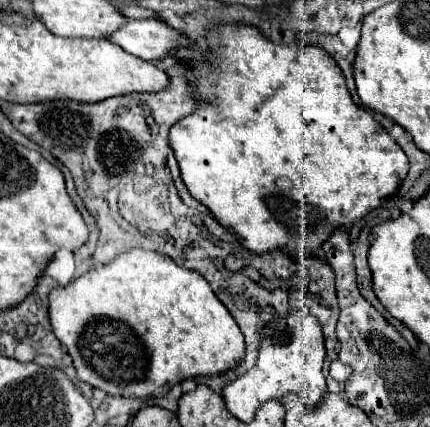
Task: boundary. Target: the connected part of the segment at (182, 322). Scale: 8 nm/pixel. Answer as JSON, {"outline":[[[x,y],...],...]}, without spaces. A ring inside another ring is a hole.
{"outline":[[[132,249],[124,255],[120,255],[116,261],[104,265],[104,267],[96,267],[88,273],[84,273],[82,277],[78,277],[76,281],[68,283],[66,287],[54,289],[50,293],[50,323],[54,329],[54,335],[58,337],[58,341],[66,347],[66,351],[70,353],[70,357],[74,359],[74,367],[78,373],[78,379],[106,391],[108,395],[120,395],[120,397],[162,397],[166,395],[172,385],[182,383],[184,379],[190,377],[212,377],[218,373],[224,373],[228,369],[234,369],[238,363],[242,363],[244,353],[246,353],[246,345],[244,345],[244,335],[238,329],[234,317],[228,313],[228,309],[218,301],[218,297],[214,295],[214,291],[210,289],[210,285],[206,283],[206,279],[202,275],[198,275],[196,271],[190,271],[186,267],[176,265],[170,257],[162,255],[162,253],[154,253],[154,251],[146,251],[146,249]]]}

